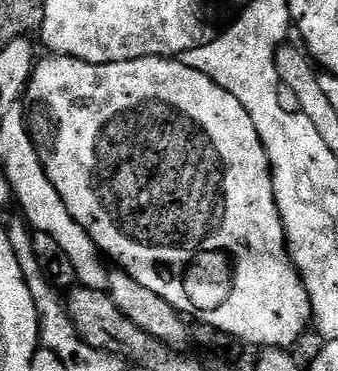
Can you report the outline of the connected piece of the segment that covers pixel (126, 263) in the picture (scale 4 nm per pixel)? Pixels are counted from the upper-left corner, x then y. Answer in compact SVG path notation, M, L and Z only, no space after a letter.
M48 55L45 61L35 62L32 78L28 80L26 101L32 104L30 109L30 132L37 149L40 150L40 161L44 164L54 191L62 195L66 211L85 229L95 245L109 262L115 263L127 272L143 287L161 296L181 315L197 317L201 326L226 331L237 341L248 345L260 345L264 349L293 348L292 344L310 329L312 321L312 304L296 270L296 264L288 253L288 243L284 239L284 224L274 199L272 186L272 164L264 150L262 139L254 127L254 119L246 115L246 107L230 95L218 83L214 83L202 71L186 67L179 59L167 57L139 57L122 63L95 65L86 63L77 57Z

